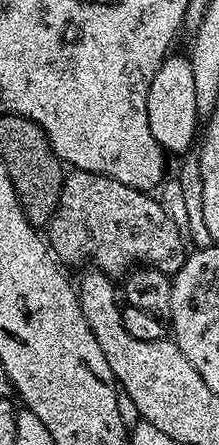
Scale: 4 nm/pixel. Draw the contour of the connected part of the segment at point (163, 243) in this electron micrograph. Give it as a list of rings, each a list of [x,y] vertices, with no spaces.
[[[72,170],[64,178],[55,216],[45,227],[45,238],[56,260],[63,265],[87,263],[83,265],[90,265],[110,276],[114,276],[115,271],[130,272],[136,265],[155,268],[170,277],[174,276],[187,259],[189,247],[180,224],[178,227],[174,217],[153,196],[154,194],[139,191],[135,187],[121,185],[121,181],[113,181],[113,177]]]

